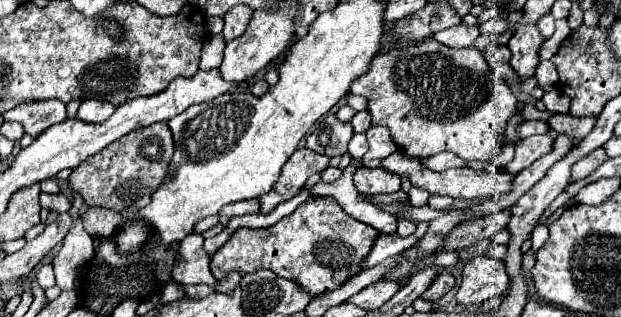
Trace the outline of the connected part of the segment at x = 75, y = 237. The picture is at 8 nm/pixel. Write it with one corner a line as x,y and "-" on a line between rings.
70,187
70,191
72,191
70,215
74,217
74,225
72,225
70,233
66,235
62,249
52,259
56,285
60,289
76,289
76,267
86,263
94,255
92,237
84,231
82,219
80,219
80,209
82,209
84,201
72,187

